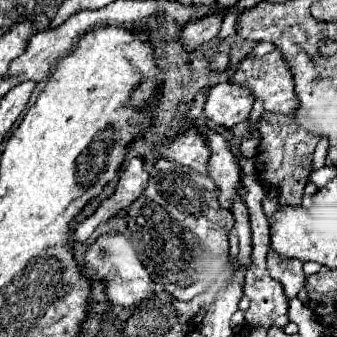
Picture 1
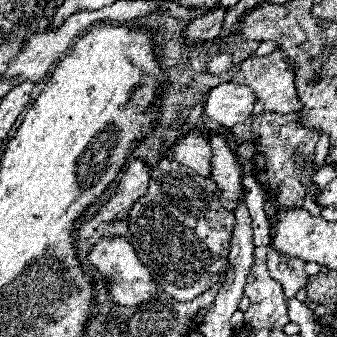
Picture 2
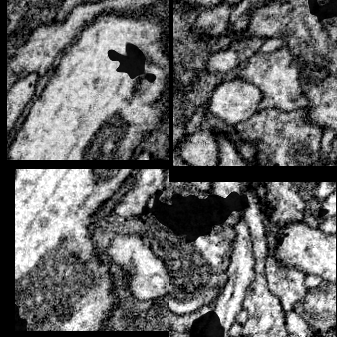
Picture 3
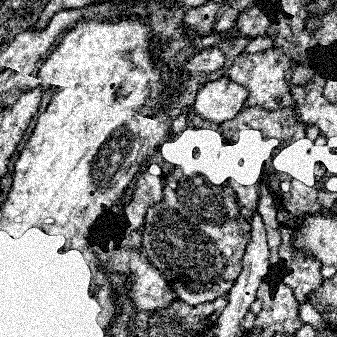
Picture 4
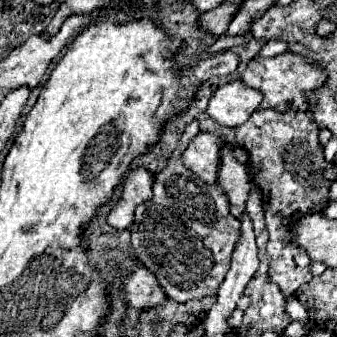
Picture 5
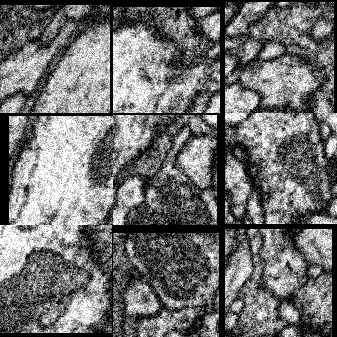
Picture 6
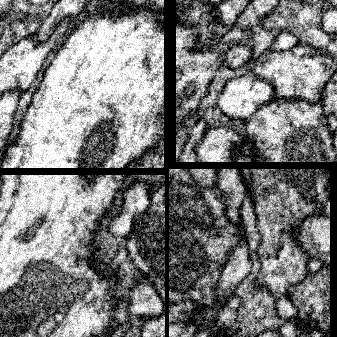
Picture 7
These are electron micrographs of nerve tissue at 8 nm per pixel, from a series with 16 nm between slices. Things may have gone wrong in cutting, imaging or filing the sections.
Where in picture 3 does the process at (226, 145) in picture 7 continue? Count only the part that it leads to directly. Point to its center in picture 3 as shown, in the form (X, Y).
(200, 149)

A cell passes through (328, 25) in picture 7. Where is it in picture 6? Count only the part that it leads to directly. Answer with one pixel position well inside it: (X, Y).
(323, 29)

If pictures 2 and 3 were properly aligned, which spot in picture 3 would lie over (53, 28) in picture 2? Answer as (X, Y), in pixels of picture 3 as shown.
(59, 19)

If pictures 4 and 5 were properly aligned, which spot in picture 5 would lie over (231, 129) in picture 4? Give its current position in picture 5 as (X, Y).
(243, 132)

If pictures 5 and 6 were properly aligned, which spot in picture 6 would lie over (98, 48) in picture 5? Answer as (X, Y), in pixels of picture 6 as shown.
(95, 52)

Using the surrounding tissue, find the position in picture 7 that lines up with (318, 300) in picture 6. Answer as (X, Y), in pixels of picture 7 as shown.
(317, 296)

